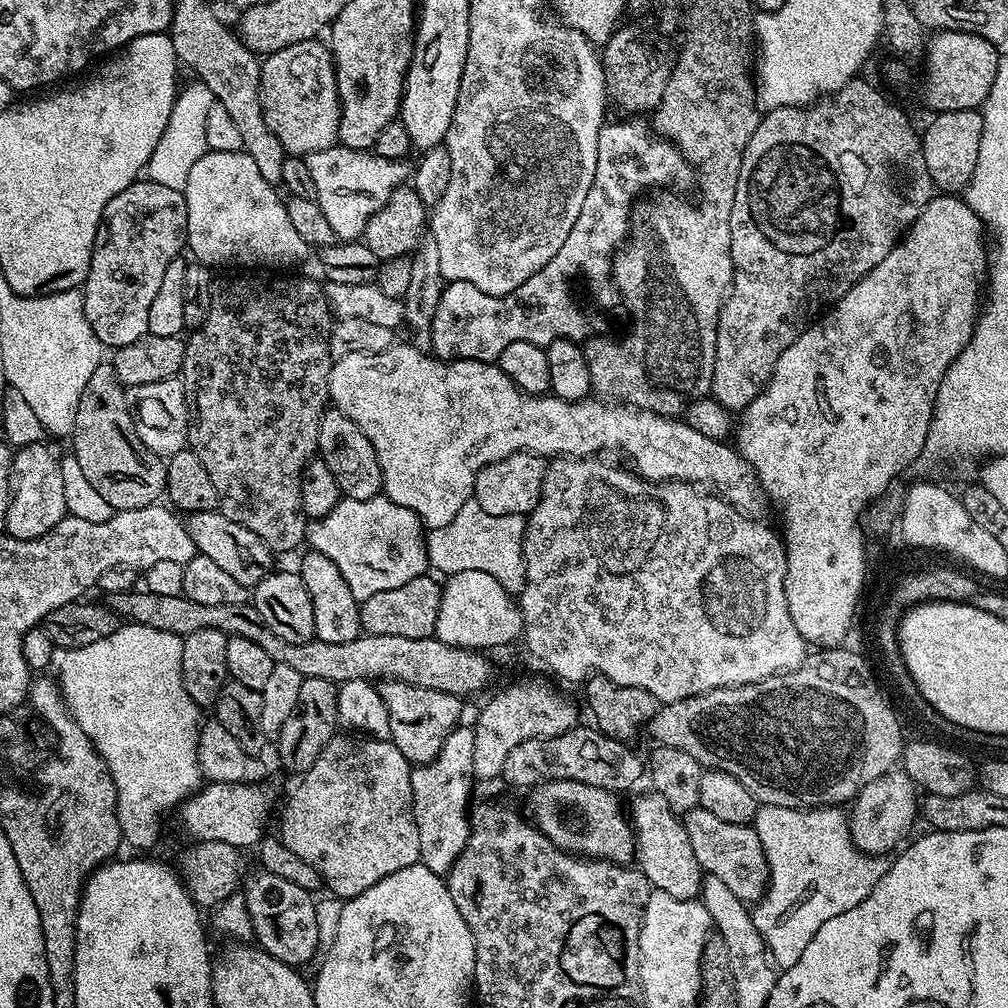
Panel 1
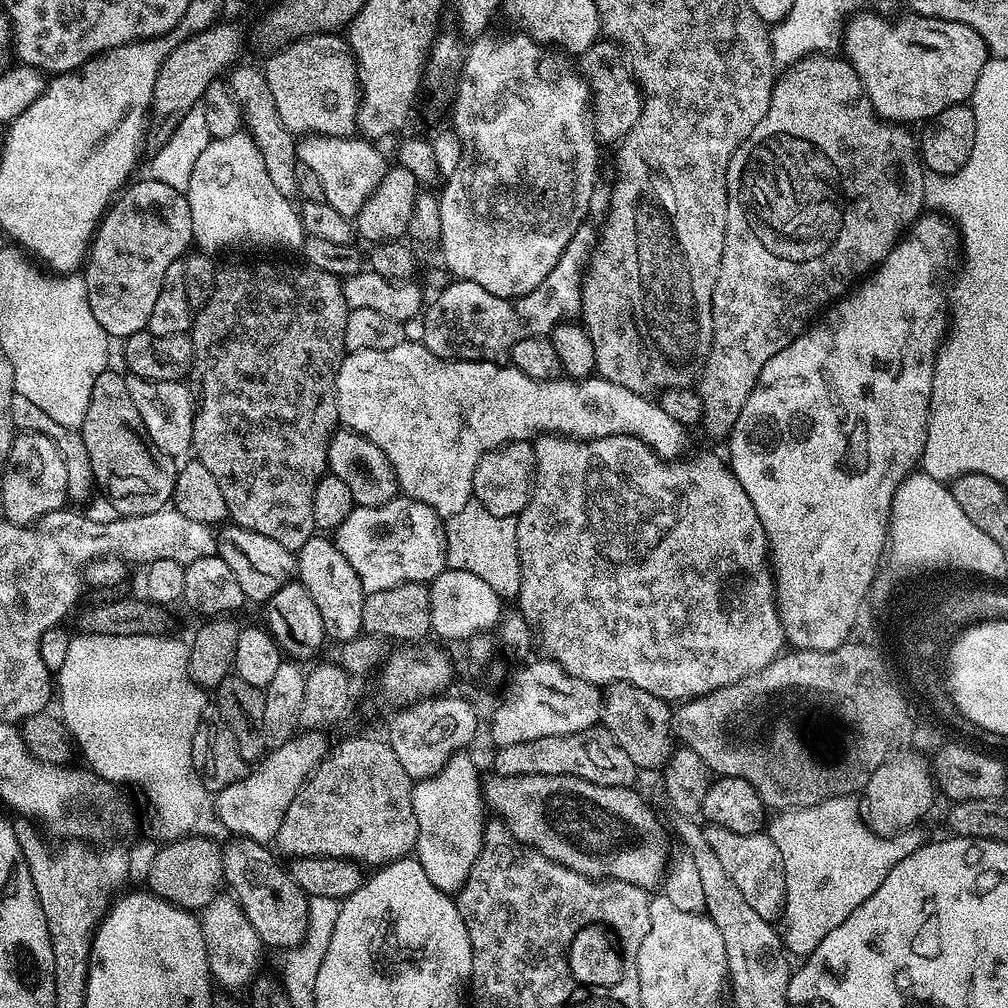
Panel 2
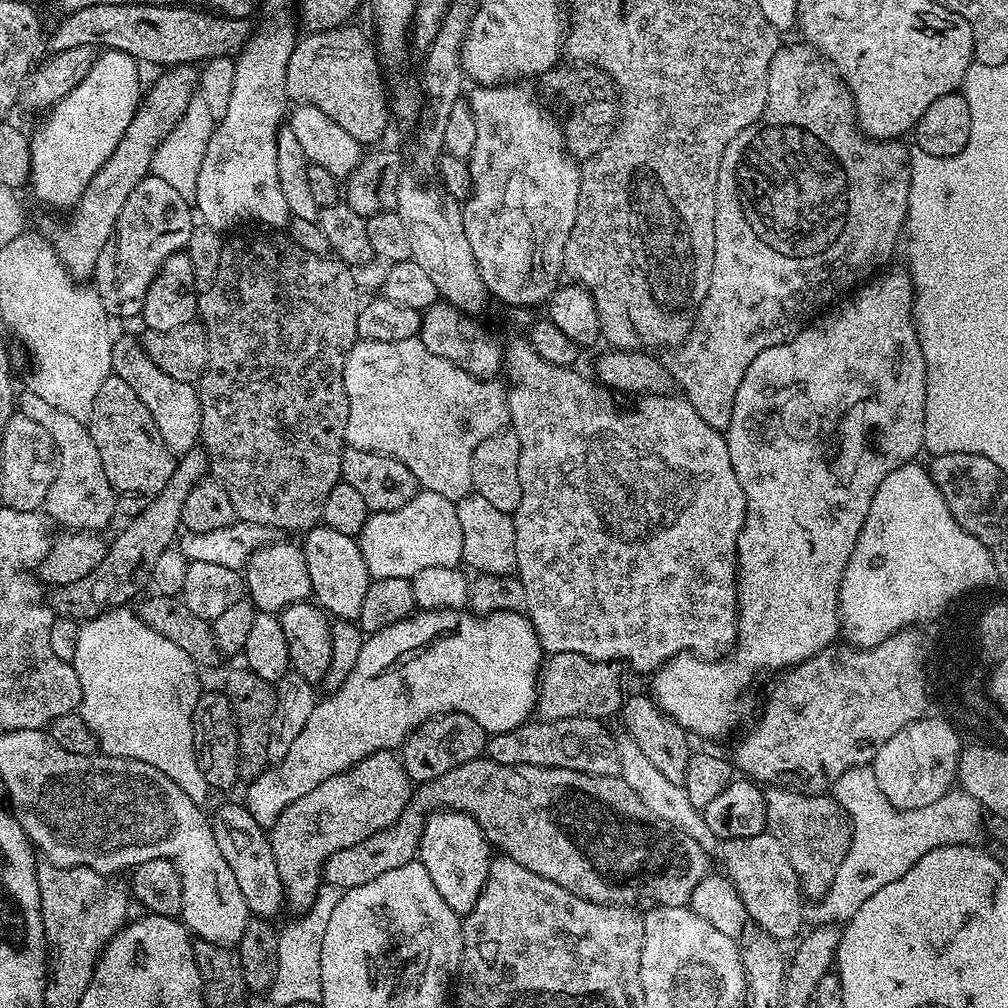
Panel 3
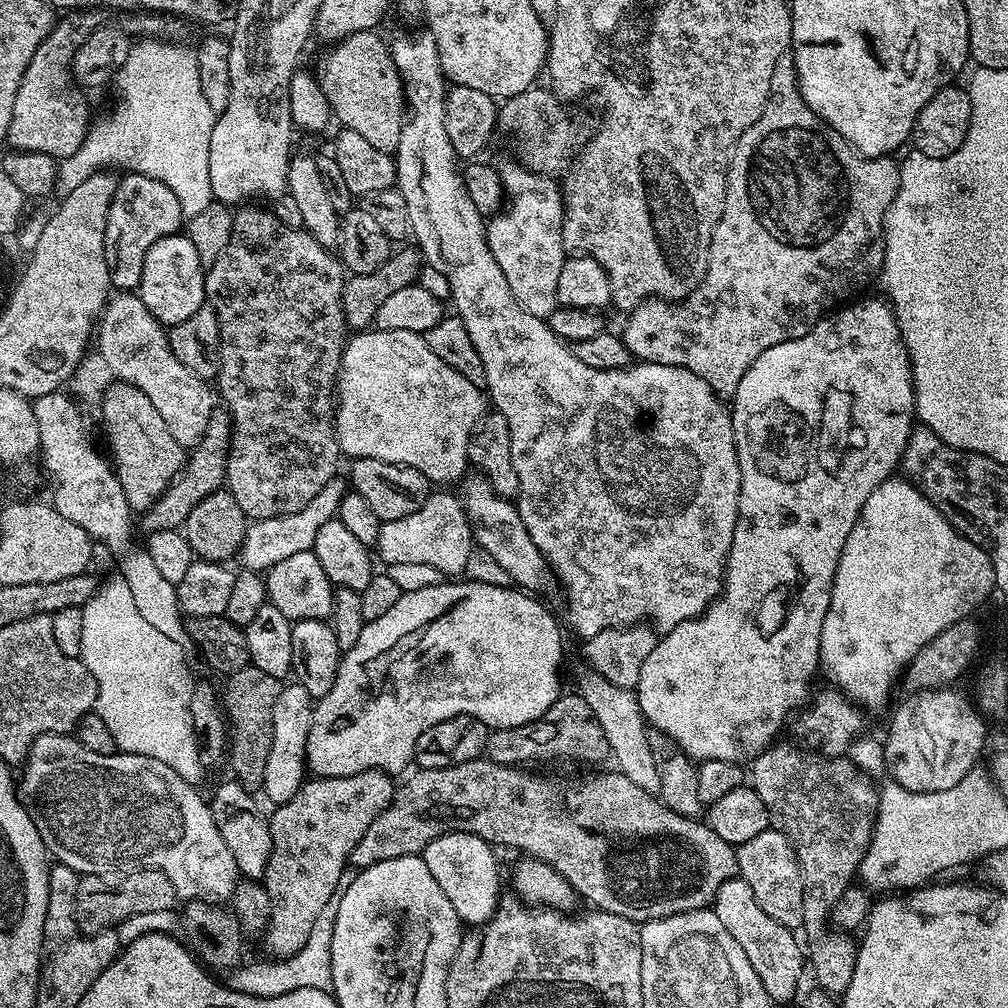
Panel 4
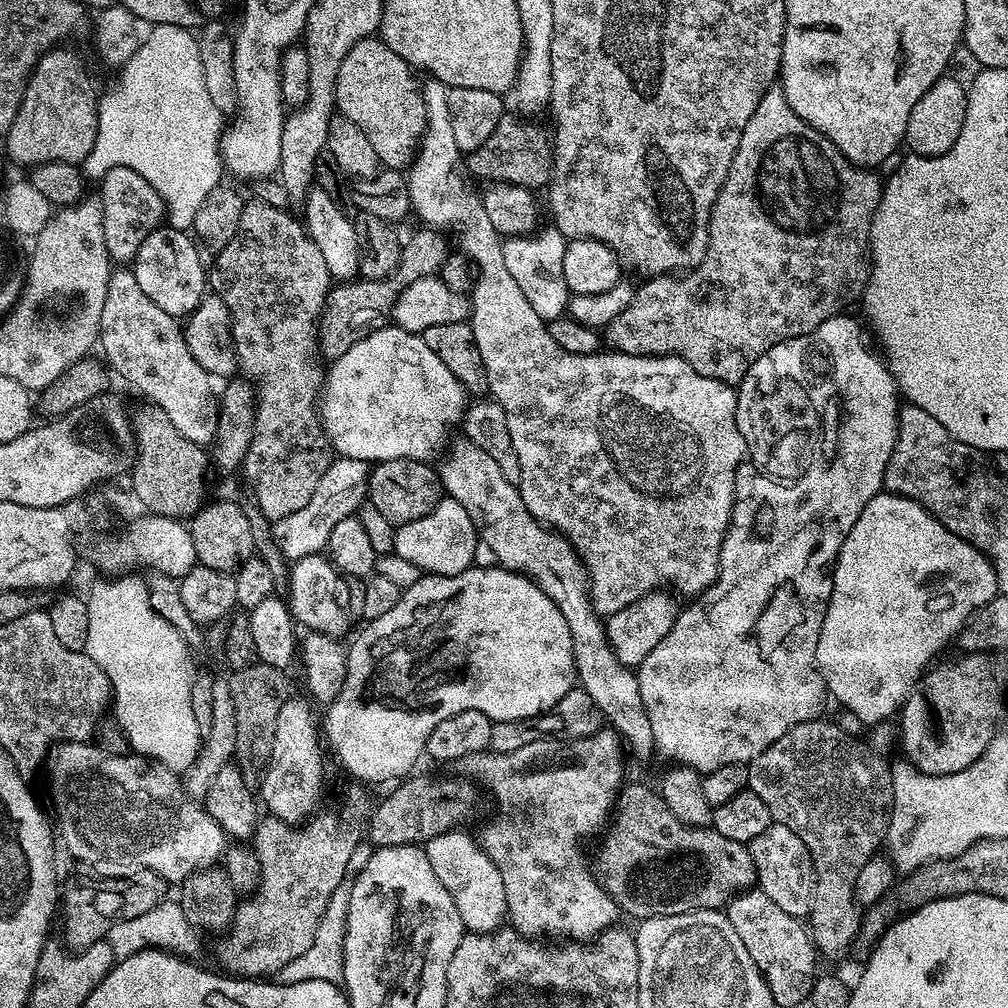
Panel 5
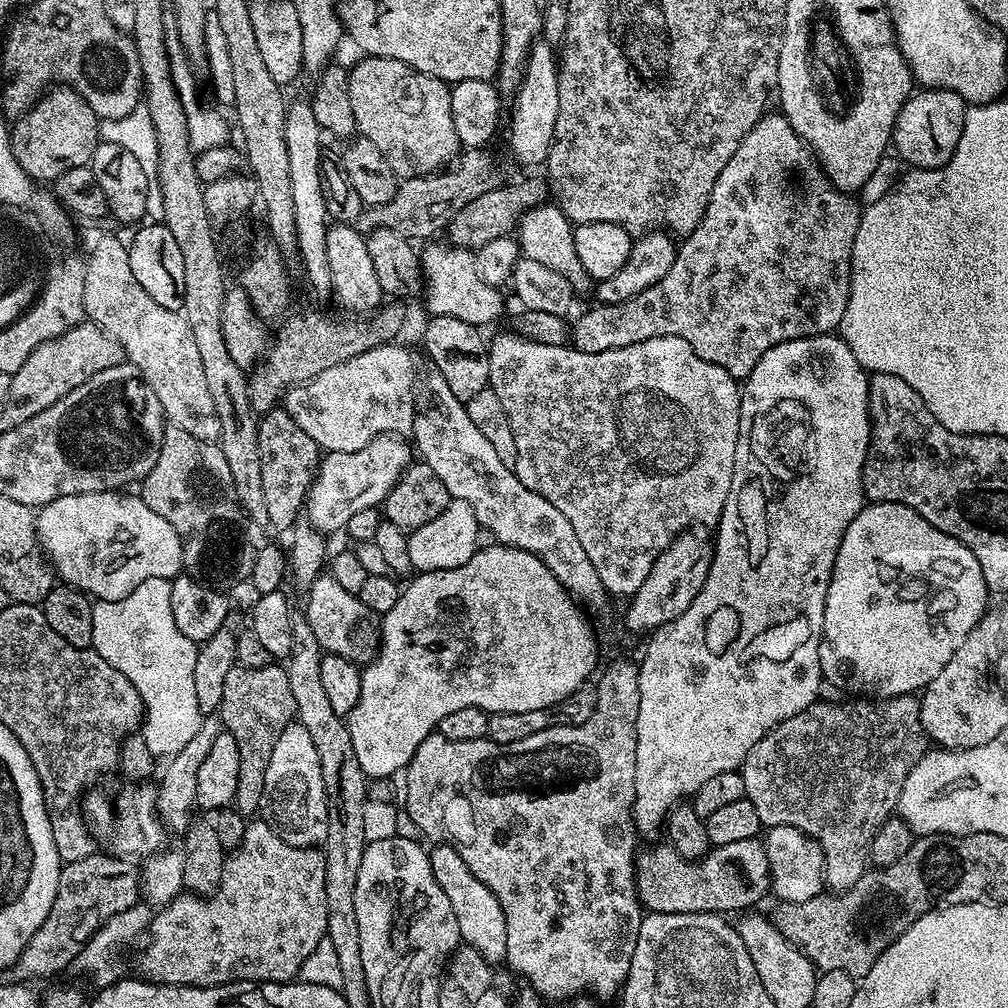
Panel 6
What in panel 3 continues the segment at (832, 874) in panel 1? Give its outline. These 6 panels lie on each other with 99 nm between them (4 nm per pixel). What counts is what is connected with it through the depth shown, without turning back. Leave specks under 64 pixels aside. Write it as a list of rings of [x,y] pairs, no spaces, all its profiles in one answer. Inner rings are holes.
[[[868,766],[846,770],[836,779],[834,799],[850,821],[850,839],[830,890],[819,897],[816,924],[847,922],[866,898],[878,894],[882,886],[890,886],[894,878],[902,878],[922,854],[930,854],[938,846],[979,841],[980,823],[986,819],[977,800],[962,790],[950,791],[938,798],[938,802],[930,802],[930,806],[918,806],[914,810],[896,808],[886,802]]]

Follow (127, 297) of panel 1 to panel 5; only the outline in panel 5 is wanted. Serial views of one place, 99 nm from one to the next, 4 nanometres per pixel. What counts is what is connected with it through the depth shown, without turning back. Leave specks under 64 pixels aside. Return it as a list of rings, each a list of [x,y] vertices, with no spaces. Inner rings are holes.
[[[114,166],[105,176],[100,177],[98,187],[98,203],[104,210],[104,237],[109,261],[135,261],[142,242],[146,242],[148,235],[161,227],[165,219],[162,198],[158,190],[154,190],[154,186],[142,178],[142,174],[134,174],[134,170],[126,166]]]

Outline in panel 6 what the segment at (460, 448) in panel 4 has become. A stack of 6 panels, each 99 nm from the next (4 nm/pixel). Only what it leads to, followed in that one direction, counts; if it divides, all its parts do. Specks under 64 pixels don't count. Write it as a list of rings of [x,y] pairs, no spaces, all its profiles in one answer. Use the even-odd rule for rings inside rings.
[[[391,342],[367,349],[364,353],[322,370],[308,383],[287,389],[282,400],[282,407],[289,416],[314,438],[316,445],[325,453],[353,452],[362,450],[369,442],[379,436],[389,434],[411,433],[412,423],[418,411],[416,404],[416,388],[418,392],[418,376],[416,380],[416,360],[408,348],[403,348],[400,342]]]

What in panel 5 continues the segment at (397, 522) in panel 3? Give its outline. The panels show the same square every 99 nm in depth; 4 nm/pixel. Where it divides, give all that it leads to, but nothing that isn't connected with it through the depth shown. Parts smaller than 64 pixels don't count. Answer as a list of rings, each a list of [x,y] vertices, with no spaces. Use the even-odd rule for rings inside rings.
[[[442,498],[438,506],[430,510],[430,514],[425,514],[414,522],[399,525],[395,531],[395,555],[418,566],[421,573],[430,576],[453,576],[473,567],[474,548],[478,537],[474,522],[470,522],[470,514],[466,514],[466,506],[462,506],[462,502]]]

